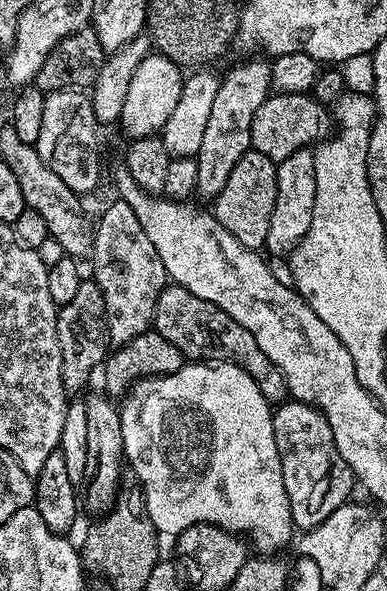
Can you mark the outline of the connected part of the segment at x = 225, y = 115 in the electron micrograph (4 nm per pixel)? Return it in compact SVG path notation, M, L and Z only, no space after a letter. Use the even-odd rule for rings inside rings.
M243 58L236 68L222 73L217 98L213 98L213 111L209 114L209 123L205 126L205 135L201 141L201 150L195 155L197 162L197 186L195 196L204 196L207 202L225 190L225 182L229 182L229 174L233 174L233 166L241 162L246 152L252 151L251 127L253 114L272 95L271 60L267 58Z

